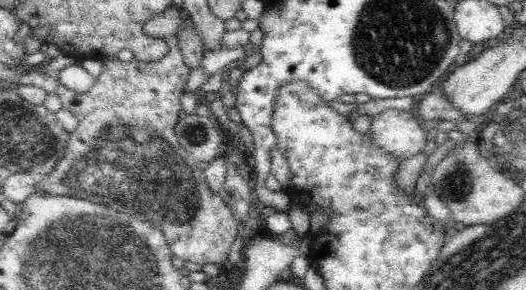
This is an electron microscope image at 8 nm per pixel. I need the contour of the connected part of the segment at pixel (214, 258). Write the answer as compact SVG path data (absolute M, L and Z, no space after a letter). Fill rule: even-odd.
M173 45L169 53L156 62L133 58L128 63L123 63L118 57L114 57L103 63L102 75L95 79L93 88L84 95L74 95L73 91L58 81L55 93L63 108L74 114L78 125L67 135L63 156L50 173L39 178L34 192L48 196L67 195L136 216L141 222L150 222L163 230L175 258L201 266L211 263L220 266L228 259L232 242L240 227L220 195L212 192L208 186L204 170L199 168L192 154L177 140L175 125L181 109L180 96L191 71L184 64L180 49Z

